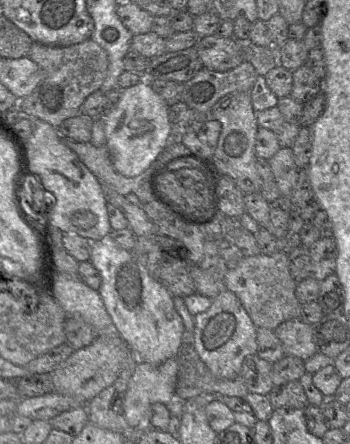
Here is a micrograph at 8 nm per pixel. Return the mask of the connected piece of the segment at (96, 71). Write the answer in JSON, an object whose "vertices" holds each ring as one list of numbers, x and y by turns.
{"vertices":[[91,38,69,46,52,46,33,42,28,57,42,70,42,79,33,92,19,99,18,106,26,114,41,119,55,128,80,113,85,99,99,90,109,67,106,51]]}

